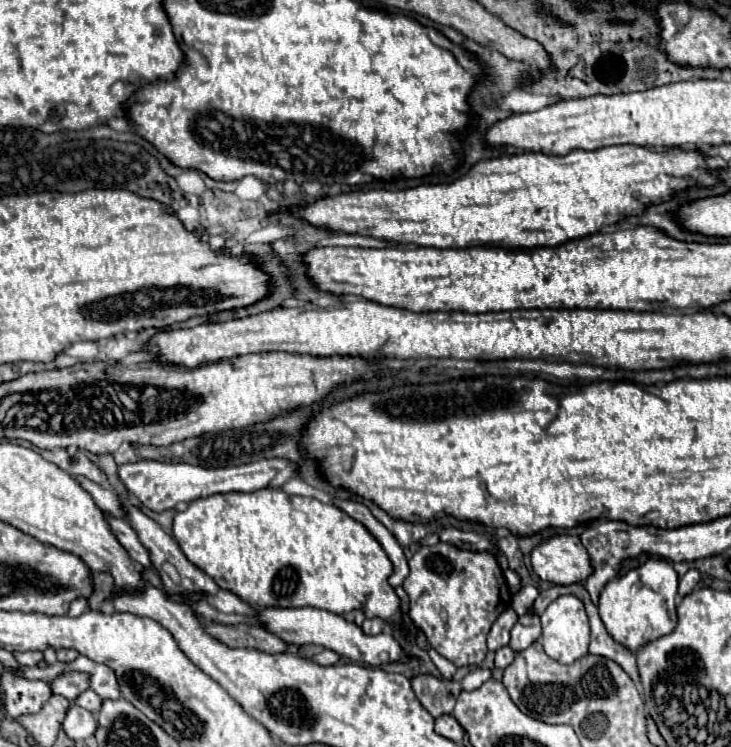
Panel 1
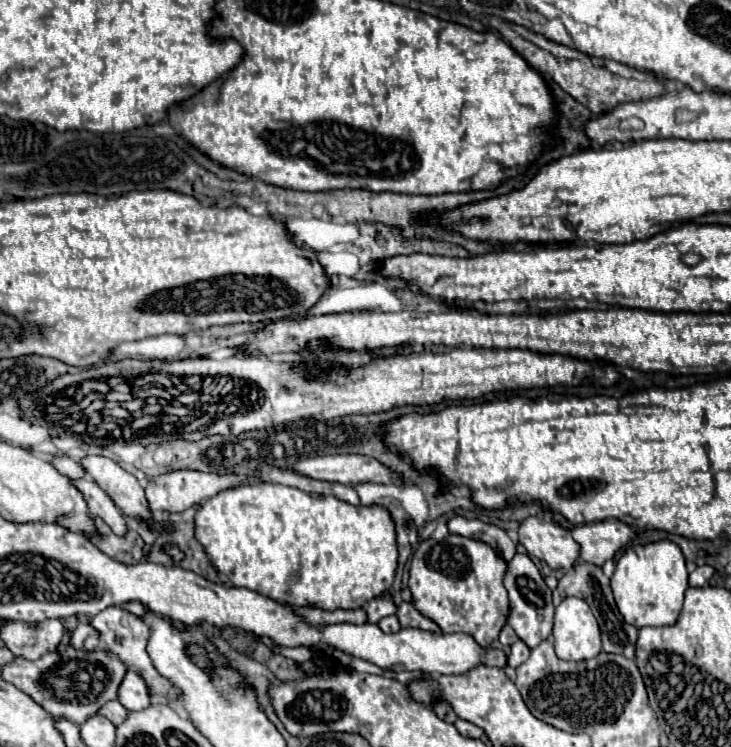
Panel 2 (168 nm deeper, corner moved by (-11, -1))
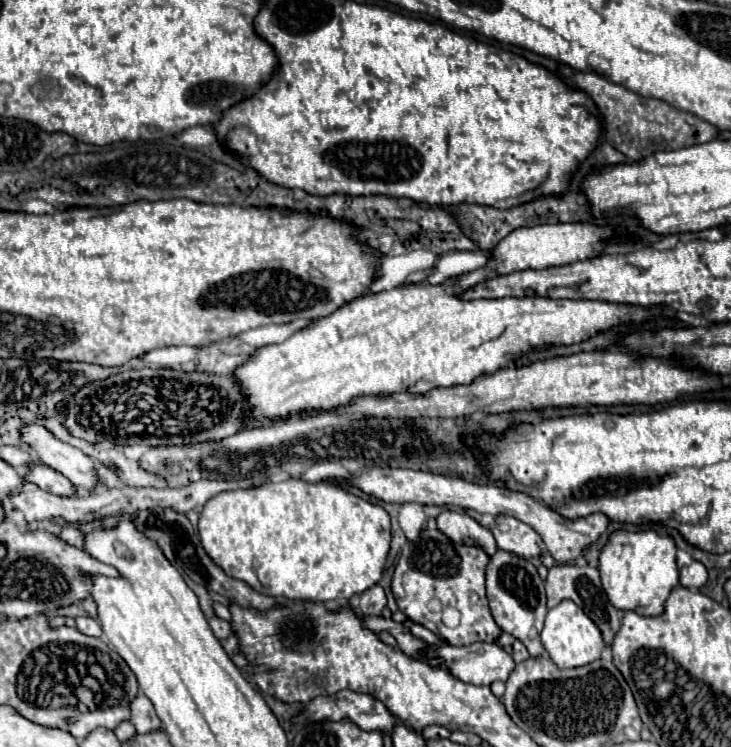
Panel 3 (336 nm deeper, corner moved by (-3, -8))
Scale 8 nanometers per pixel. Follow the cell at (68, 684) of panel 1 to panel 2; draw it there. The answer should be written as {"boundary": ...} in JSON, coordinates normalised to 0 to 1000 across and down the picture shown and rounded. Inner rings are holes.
{"boundary":[[[93,865],[88,873],[66,873],[49,886],[22,881],[16,889],[3,892],[3,908],[36,926],[63,953],[88,959],[109,972],[109,967],[126,959],[142,940],[159,937],[159,924],[164,918],[164,908],[170,908],[170,897],[172,892],[167,886],[159,886],[153,876],[142,876],[137,867],[115,876]]]}

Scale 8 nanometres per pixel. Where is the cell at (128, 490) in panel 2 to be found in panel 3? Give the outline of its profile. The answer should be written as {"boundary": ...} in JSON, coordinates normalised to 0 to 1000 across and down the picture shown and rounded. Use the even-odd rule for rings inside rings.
{"boundary":[[[49,566],[30,569],[27,588],[52,609],[52,614],[60,622],[82,631],[104,652],[126,657],[134,649],[137,636],[131,628],[131,617],[115,609],[109,601],[74,585],[74,580],[66,577],[60,569]]]}

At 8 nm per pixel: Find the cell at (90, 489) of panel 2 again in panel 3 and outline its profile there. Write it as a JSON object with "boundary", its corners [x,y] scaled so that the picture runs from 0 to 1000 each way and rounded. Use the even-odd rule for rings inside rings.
{"boundary":[[[49,617],[49,620],[33,633],[33,639],[36,639],[41,647],[55,649],[55,655],[66,655],[68,660],[82,660],[82,663],[90,663],[90,665],[104,663],[101,649],[98,649],[85,633],[68,628],[68,625],[63,625],[63,622],[57,622],[55,617]]]}

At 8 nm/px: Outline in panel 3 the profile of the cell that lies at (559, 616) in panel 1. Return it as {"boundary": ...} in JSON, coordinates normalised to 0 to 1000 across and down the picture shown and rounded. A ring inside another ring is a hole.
{"boundary":[[[769,805],[758,815],[750,818],[744,842],[739,847],[741,863],[750,871],[752,882],[763,893],[796,893],[824,880],[826,871],[826,855],[818,842],[818,837],[785,807],[785,805]]]}

